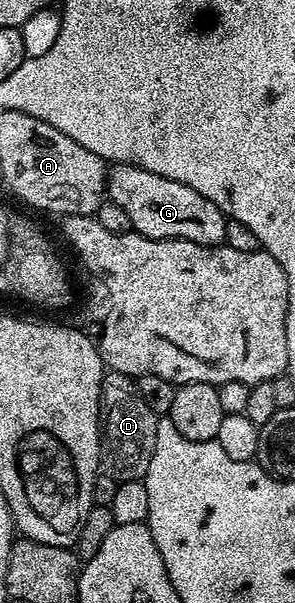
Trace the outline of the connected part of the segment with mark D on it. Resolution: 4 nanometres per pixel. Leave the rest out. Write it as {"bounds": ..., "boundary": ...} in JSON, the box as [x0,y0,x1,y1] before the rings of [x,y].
{"bounds":[98,373,159,483],"boundary":[[[103,373],[100,404],[98,405],[98,433],[102,435],[102,443],[98,449],[101,473],[112,476],[112,480],[119,483],[145,479],[148,464],[152,460],[152,448],[156,444],[158,419],[159,415],[155,414],[152,408],[148,408],[148,404],[144,404],[144,396],[140,396],[137,381],[131,375]]]}

